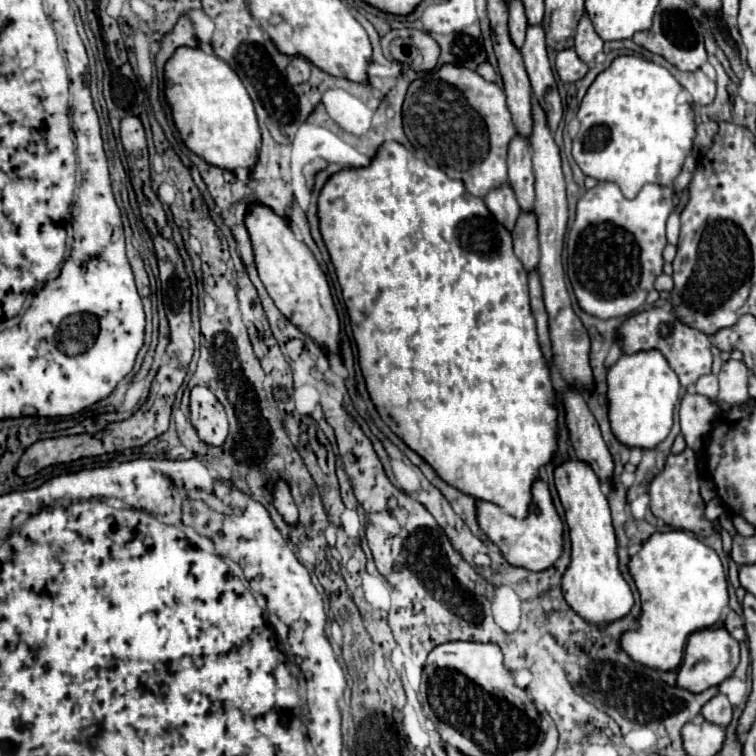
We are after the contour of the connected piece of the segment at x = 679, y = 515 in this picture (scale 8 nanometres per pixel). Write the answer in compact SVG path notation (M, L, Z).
M690 449L682 451L680 455L670 455L664 469L650 483L650 509L654 517L662 519L674 529L690 531L696 537L708 537L714 533L714 523L704 519L704 501L700 497L700 477L696 465L696 457Z

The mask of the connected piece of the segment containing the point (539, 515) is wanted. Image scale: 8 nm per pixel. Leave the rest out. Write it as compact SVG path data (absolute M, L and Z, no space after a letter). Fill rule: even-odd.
M538 479L532 485L532 507L526 519L516 519L500 511L498 505L480 501L478 503L478 523L480 523L480 529L488 535L488 539L502 551L504 559L514 567L522 567L528 571L546 571L564 553L564 523L558 517L548 485L542 479Z

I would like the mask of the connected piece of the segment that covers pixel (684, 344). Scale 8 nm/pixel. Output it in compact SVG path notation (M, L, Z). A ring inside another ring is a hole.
M652 307L626 319L620 327L620 339L624 341L624 353L636 353L646 349L662 351L662 355L668 359L672 371L678 375L684 387L692 387L698 381L698 377L712 371L712 353L708 337L698 329L680 323L676 317L672 317L670 311L662 307Z

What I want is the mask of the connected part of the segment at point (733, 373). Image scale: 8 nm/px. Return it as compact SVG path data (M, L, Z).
M728 359L722 363L722 369L718 373L720 379L720 393L718 393L718 405L722 411L728 411L732 405L746 403L748 397L748 367L744 361Z

